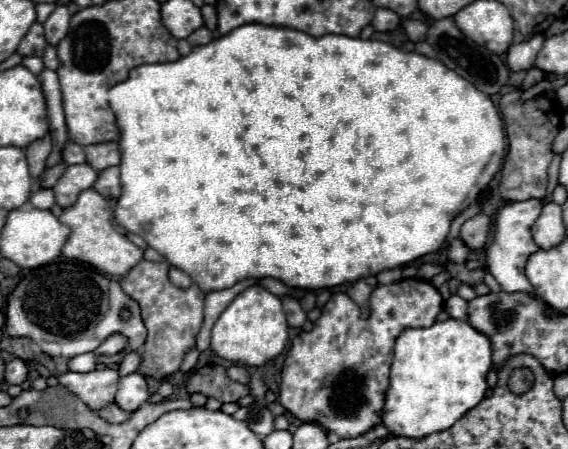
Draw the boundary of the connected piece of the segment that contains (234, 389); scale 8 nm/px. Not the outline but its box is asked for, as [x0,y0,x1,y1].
[185,364,249,402]

